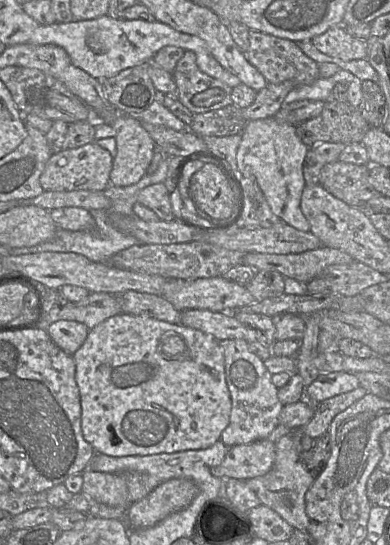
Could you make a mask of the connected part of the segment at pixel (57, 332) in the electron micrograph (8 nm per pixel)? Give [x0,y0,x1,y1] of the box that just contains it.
[45,320,90,356]

